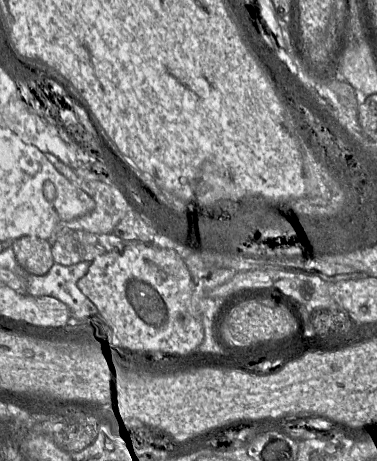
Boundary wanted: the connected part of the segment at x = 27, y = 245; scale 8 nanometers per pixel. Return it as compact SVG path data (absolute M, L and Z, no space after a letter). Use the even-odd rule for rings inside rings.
M22 236L11 242L19 265L33 275L46 274L55 263L50 244L35 236Z

